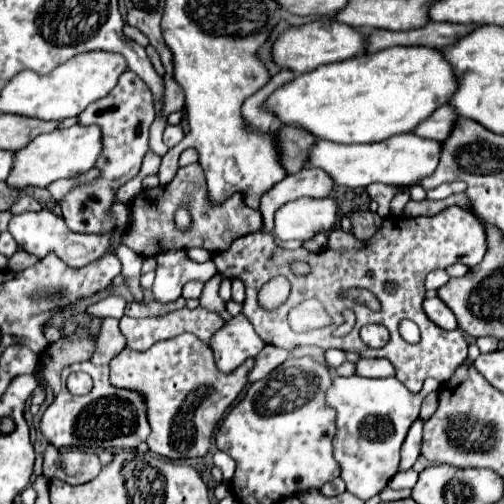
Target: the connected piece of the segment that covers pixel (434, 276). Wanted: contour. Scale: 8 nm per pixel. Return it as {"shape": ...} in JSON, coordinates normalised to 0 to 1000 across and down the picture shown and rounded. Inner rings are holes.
{"shape":[[[867,534],[859,542],[847,546],[847,558],[843,558],[843,573],[871,573],[875,565],[883,565],[891,558],[891,546],[879,538],[879,534]]]}

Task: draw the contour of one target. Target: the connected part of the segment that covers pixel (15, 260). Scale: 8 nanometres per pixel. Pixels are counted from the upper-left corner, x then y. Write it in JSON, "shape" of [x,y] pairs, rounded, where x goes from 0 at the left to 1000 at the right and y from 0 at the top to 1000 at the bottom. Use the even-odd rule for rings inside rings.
{"shape":[[[34,498],[34,506],[26,506],[18,514],[18,534],[22,538],[50,538],[54,530],[62,530],[65,522],[73,522],[77,514],[69,514],[69,506],[58,506],[50,498]]]}

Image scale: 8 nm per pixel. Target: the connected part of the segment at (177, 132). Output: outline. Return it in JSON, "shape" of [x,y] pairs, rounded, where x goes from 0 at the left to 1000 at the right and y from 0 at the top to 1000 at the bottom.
{"shape":[[[331,248],[327,264],[323,264],[327,288],[339,296],[339,292],[347,292],[359,276],[363,276],[363,256],[359,256],[359,248]]]}

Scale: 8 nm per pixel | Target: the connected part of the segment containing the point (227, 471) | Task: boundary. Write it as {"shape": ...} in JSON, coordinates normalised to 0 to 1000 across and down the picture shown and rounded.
{"shape":[[[431,895],[423,907],[423,919],[442,935],[442,958],[458,958],[466,942],[466,915],[450,899]]]}

